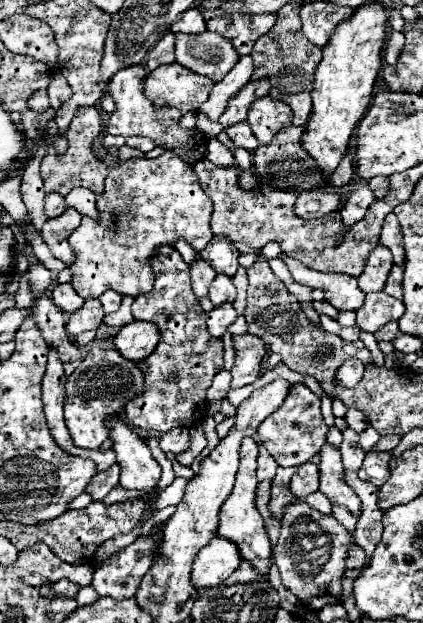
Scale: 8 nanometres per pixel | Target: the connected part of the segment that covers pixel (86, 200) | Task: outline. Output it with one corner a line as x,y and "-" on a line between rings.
73,188
67,196
65,202
69,206
73,206
75,210
79,210
85,216
97,216
95,212
95,194
87,188

